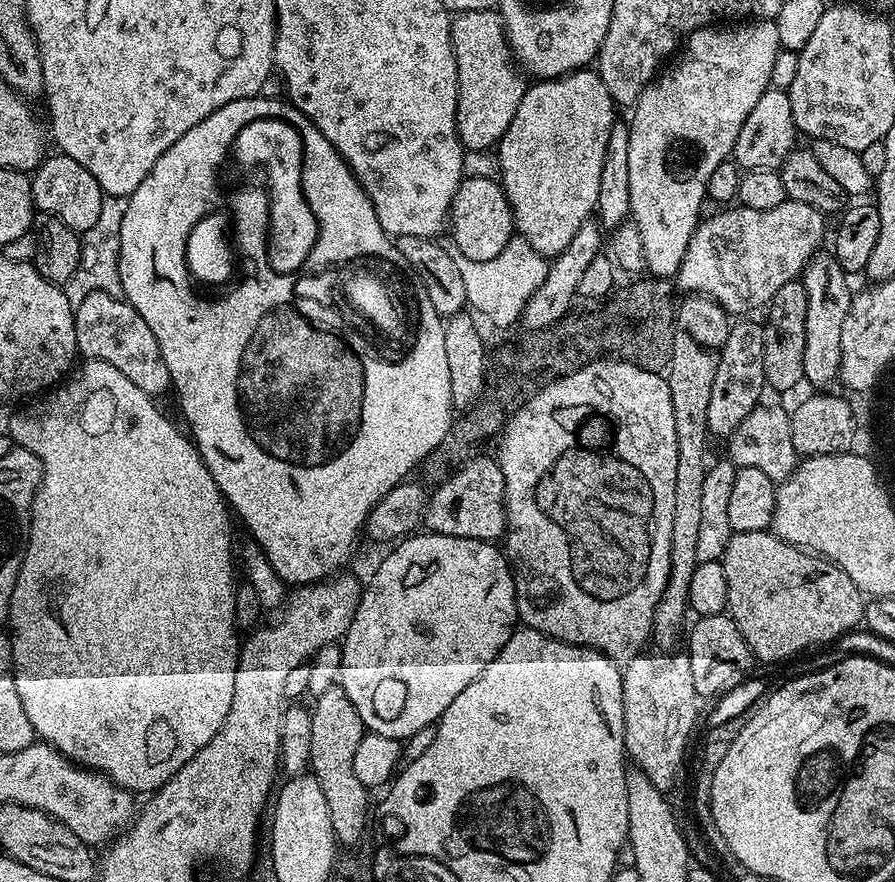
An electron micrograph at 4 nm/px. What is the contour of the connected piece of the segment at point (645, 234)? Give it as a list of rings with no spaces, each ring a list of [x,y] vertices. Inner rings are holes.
[[[752,18],[747,22],[732,22],[729,24],[732,24],[729,28],[709,26],[689,32],[686,37],[686,47],[683,49],[683,52],[685,51],[684,61],[681,64],[674,65],[669,72],[667,70],[661,71],[652,83],[646,85],[635,102],[634,111],[636,113],[633,114],[632,120],[630,119],[628,124],[628,133],[630,134],[630,206],[632,207],[630,220],[642,234],[644,267],[656,278],[675,277],[676,271],[682,266],[686,246],[690,246],[690,238],[702,219],[700,207],[706,204],[710,174],[714,174],[715,168],[733,155],[738,142],[738,130],[742,130],[742,122],[746,122],[746,118],[750,115],[750,110],[754,110],[754,105],[758,102],[758,98],[762,98],[762,94],[768,91],[771,85],[771,71],[774,67],[774,62],[782,51],[778,42],[778,26],[775,20]]]

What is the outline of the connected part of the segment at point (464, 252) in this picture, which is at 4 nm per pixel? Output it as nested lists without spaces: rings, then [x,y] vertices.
[[[470,176],[460,181],[450,213],[450,232],[451,228],[455,251],[460,256],[474,258],[474,262],[490,262],[490,258],[502,254],[506,242],[514,235],[514,221],[512,207],[499,179]]]

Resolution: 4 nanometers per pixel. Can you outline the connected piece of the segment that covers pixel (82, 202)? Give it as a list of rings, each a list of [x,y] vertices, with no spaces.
[[[63,154],[55,155],[41,160],[39,168],[31,173],[32,203],[35,211],[59,218],[78,233],[91,233],[105,198],[104,192],[98,186],[98,178],[94,178],[94,174],[86,170],[86,166],[78,166],[74,158]]]

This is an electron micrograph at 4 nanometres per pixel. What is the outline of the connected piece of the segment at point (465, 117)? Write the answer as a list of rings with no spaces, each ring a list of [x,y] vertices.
[[[487,8],[453,15],[452,45],[458,62],[456,125],[460,141],[469,152],[487,153],[499,145],[510,122],[514,122],[526,76],[513,57],[499,11]]]

